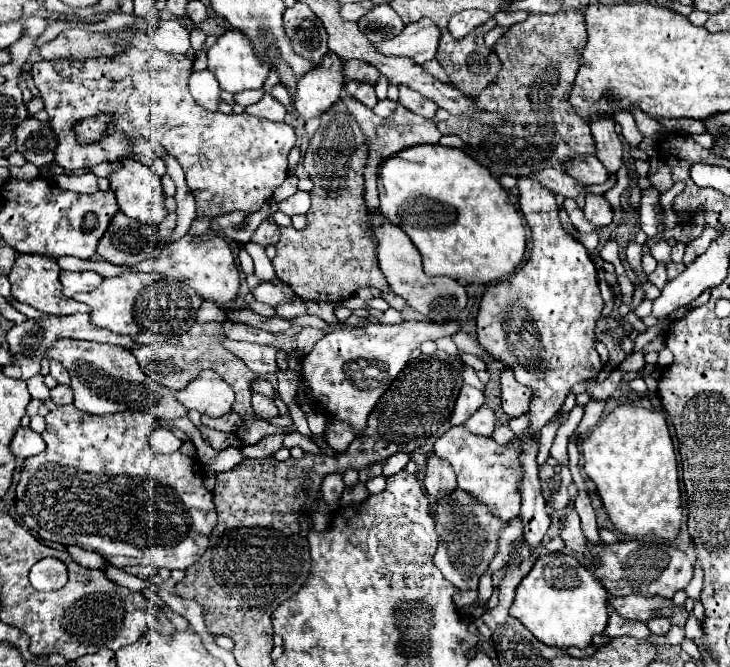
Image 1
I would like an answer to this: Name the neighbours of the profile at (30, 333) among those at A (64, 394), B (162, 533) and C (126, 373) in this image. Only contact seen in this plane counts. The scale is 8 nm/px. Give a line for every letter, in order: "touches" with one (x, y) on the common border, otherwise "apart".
A: apart
B: touches (33, 376)
C: touches (79, 339)

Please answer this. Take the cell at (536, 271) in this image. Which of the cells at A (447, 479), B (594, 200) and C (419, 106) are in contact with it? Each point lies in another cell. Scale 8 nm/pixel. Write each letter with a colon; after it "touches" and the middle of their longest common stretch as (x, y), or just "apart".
A: apart
B: apart
C: apart

